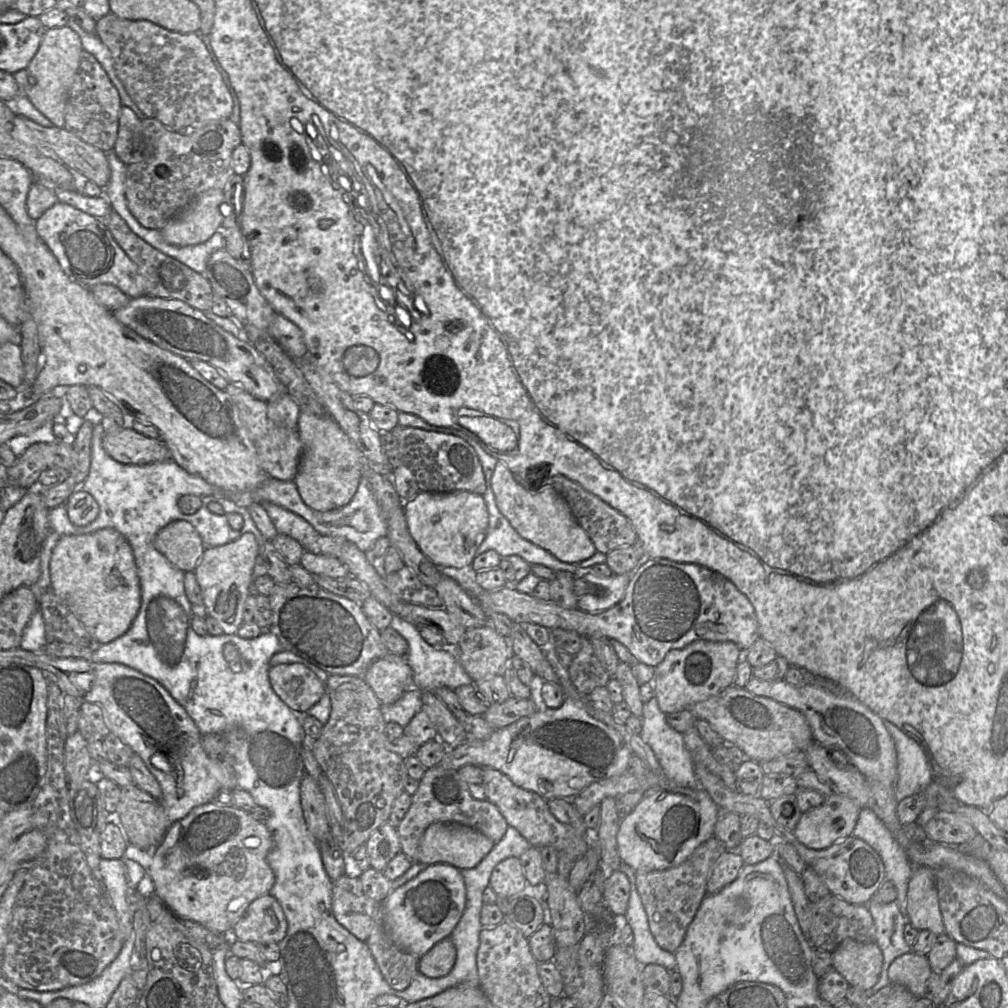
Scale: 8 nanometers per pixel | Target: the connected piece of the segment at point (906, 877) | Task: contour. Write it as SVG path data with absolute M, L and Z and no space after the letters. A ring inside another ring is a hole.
M870 807L861 808L852 835L870 845L882 859L885 879L896 888L895 902L907 919L907 889L915 866L904 849Z

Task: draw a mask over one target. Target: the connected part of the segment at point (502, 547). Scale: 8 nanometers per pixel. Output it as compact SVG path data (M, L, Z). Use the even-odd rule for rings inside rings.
M462 437L462 440L467 442L474 449L475 453L477 454L477 456L480 460L480 463L482 465L482 470L484 473L485 483L486 483L486 490L482 496L484 498L484 501L485 501L485 503L487 505L487 509L488 509L488 518L489 518L488 528L487 528L487 533L486 533L484 540L482 541L482 543L480 544L480 546L478 547L478 549L476 551L476 556L487 550L495 550L501 557L507 557L510 555L518 555L518 556L522 557L526 562L531 564L531 566L533 564L542 564L556 572L567 571L572 574L576 573L576 569L577 569L576 565L572 565L572 564L560 561L554 555L552 555L549 551L522 538L518 534L518 532L512 527L510 522L499 511L499 509L496 505L494 493L492 491L491 477L492 477L492 474L494 472L494 469L495 469L495 466L496 466L498 460L495 457L493 457L492 455L490 455L489 453L487 453L486 451L484 451L479 446L479 444L476 443L475 441L473 441L472 439Z

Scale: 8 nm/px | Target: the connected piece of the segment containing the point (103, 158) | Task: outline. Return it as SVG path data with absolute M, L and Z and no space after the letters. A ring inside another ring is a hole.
M16 115L13 119L11 136L24 144L37 148L44 155L65 165L75 173L76 177L83 180L84 183L85 181L92 181L103 189L107 187L110 181L111 170L107 153L84 142L64 127L44 127L28 118Z

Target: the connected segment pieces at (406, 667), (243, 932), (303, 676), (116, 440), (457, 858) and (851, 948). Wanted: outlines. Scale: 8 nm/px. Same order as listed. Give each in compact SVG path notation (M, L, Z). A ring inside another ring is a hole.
M388 653L366 671L364 680L382 704L393 704L412 686L412 669L406 657Z
M268 893L250 903L231 934L233 939L241 941L279 943L285 937L287 927L280 903Z
M300 663L279 664L269 669L274 692L295 713L306 713L325 694L325 684Z
M131 426L116 434L104 434L102 445L114 460L129 465L148 465L171 459L163 440L149 438Z
M433 823L425 830L417 850L417 862L423 865L450 864L458 869L475 867L493 848L494 842L478 830L455 823Z
M843 940L831 952L833 968L852 987L869 991L882 971L883 955L875 942Z

